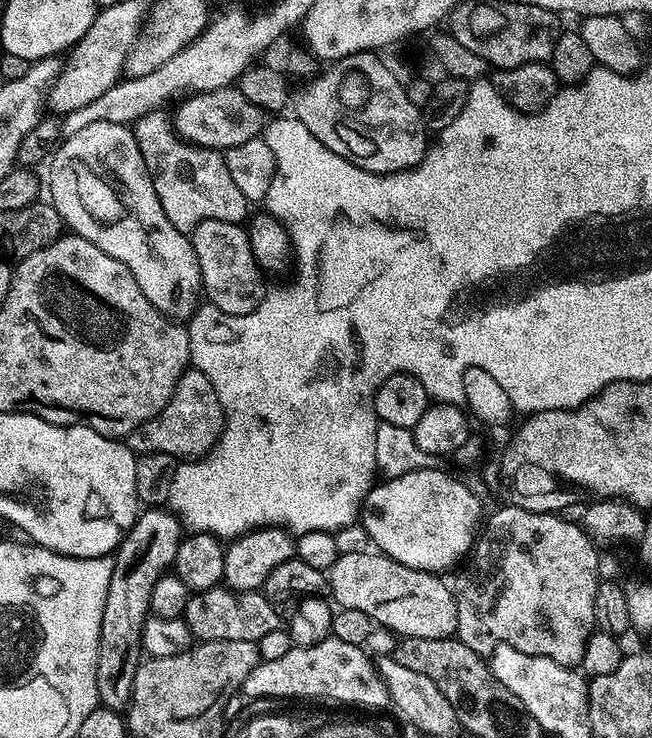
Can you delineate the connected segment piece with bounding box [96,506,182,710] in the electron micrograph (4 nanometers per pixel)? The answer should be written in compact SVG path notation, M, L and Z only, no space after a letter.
M152 506L137 515L136 525L124 535L124 541L114 553L110 590L106 594L100 627L96 671L96 685L103 707L117 710L129 707L132 675L136 673L138 663L136 652L140 648L139 630L150 612L151 590L160 576L175 565L181 539L182 525L179 516L167 507Z

